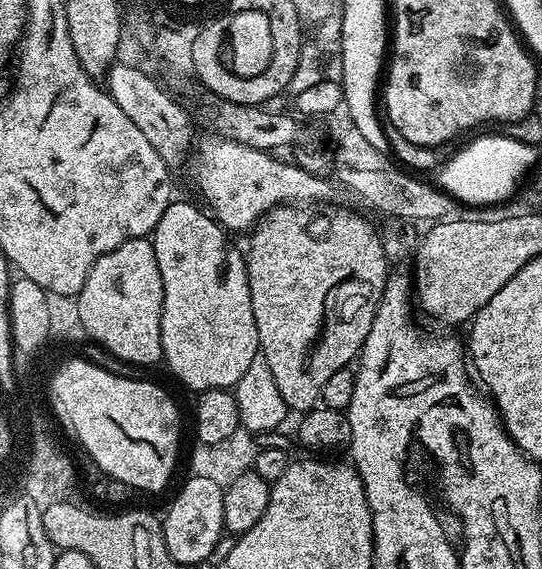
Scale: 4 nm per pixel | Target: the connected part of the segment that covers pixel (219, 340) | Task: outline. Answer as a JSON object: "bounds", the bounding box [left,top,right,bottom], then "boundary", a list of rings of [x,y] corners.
{"bounds":[150,202,259,392],"boundary":[[[173,202],[162,212],[162,220],[158,220],[155,230],[150,235],[150,241],[154,248],[154,256],[158,260],[158,272],[162,272],[162,288],[164,289],[164,303],[162,304],[162,320],[160,321],[160,335],[162,336],[162,348],[164,349],[163,361],[168,362],[172,369],[172,374],[184,386],[189,386],[195,392],[205,390],[227,390],[235,387],[238,380],[242,380],[242,372],[250,368],[250,360],[259,351],[258,328],[254,324],[254,308],[250,304],[250,284],[248,283],[248,264],[243,253],[240,254],[232,247],[229,235],[223,226],[216,221],[211,213],[199,210],[196,206],[191,206],[188,202]]]}

